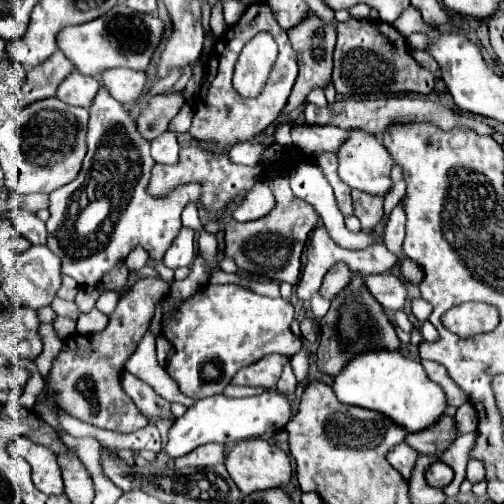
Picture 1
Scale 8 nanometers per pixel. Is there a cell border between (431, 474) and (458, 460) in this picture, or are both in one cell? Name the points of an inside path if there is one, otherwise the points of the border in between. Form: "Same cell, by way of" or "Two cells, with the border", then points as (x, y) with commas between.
Two cells, with the border (438, 460), (444, 461), (444, 463), (450, 465), (450, 467), (452, 467), (452, 469), (454, 469), (455, 472), (454, 480), (446, 488), (443, 489)

